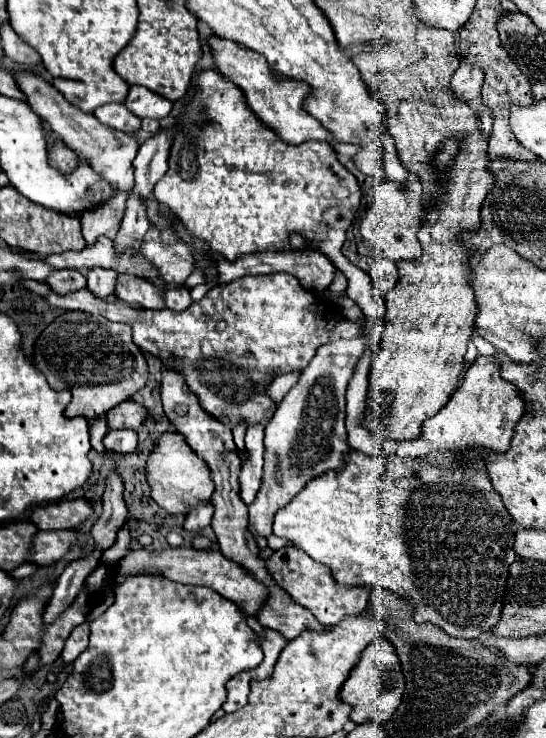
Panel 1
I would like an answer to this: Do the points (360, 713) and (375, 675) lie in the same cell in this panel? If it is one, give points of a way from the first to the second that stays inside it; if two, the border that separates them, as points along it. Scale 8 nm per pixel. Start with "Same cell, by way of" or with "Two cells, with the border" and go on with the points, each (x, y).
Same cell, by way of (368, 694)

